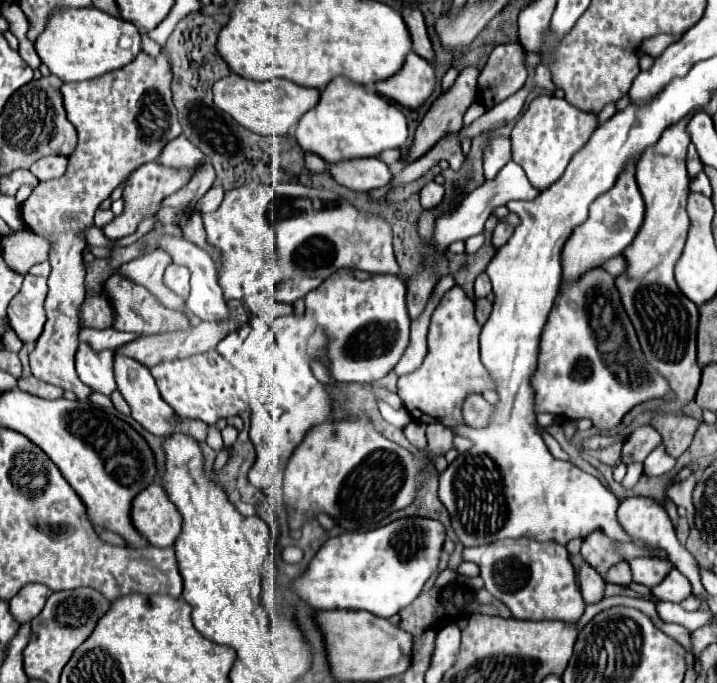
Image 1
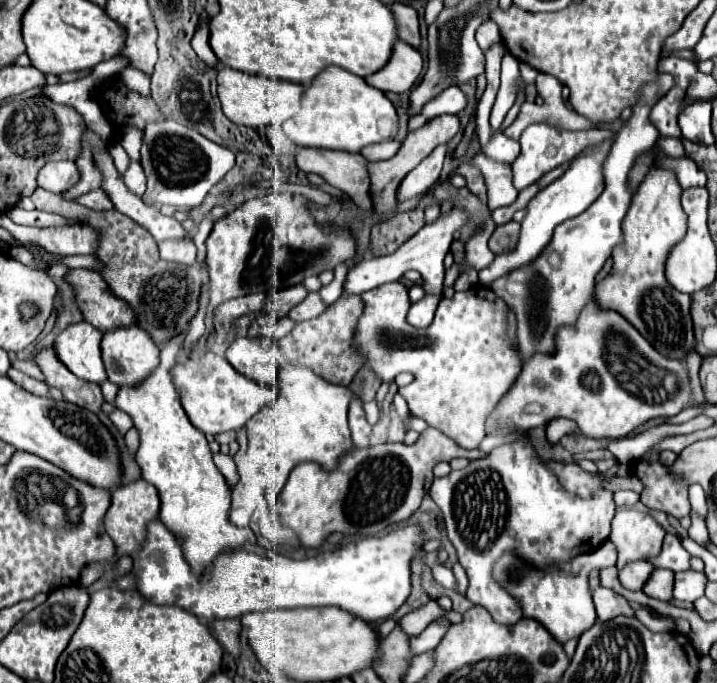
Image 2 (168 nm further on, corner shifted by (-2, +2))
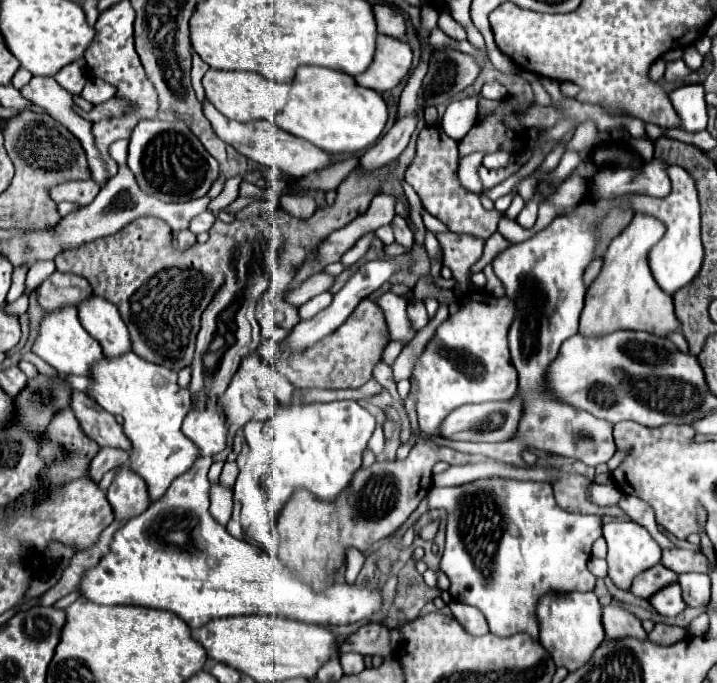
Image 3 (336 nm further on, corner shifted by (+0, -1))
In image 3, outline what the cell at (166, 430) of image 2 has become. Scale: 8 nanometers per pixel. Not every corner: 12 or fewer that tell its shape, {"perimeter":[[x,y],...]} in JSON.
{"perimeter":[[132,351],[92,365],[150,499],[198,459],[176,371]]}

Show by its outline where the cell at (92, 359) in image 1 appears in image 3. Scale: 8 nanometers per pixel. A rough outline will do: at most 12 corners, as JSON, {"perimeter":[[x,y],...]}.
{"perimeter":[[74,305],[44,311],[32,353],[60,375],[102,355]]}

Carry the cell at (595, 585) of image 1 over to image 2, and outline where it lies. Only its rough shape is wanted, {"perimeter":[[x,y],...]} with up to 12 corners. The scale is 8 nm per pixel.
{"perimeter":[[610,588],[592,590],[600,622],[634,616],[626,598]]}

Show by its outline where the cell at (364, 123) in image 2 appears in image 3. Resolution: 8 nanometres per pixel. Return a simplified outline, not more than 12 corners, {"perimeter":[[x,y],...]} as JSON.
{"perimeter":[[298,67],[276,125],[322,151],[378,141],[380,93]]}

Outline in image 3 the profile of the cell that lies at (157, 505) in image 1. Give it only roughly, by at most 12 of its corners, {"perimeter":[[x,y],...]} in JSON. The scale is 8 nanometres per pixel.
{"perimeter":[[128,465],[106,491],[116,519],[150,505],[144,479]]}

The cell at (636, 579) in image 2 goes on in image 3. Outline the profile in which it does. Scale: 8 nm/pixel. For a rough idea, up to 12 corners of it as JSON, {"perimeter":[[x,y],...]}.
{"perimeter":[[658,563],[634,579],[630,591],[650,599],[678,575]]}

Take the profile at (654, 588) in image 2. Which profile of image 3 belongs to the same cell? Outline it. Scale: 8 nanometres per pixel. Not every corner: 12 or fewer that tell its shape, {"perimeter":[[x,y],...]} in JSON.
{"perimeter":[[678,583],[660,589],[650,603],[664,617],[686,609]]}

